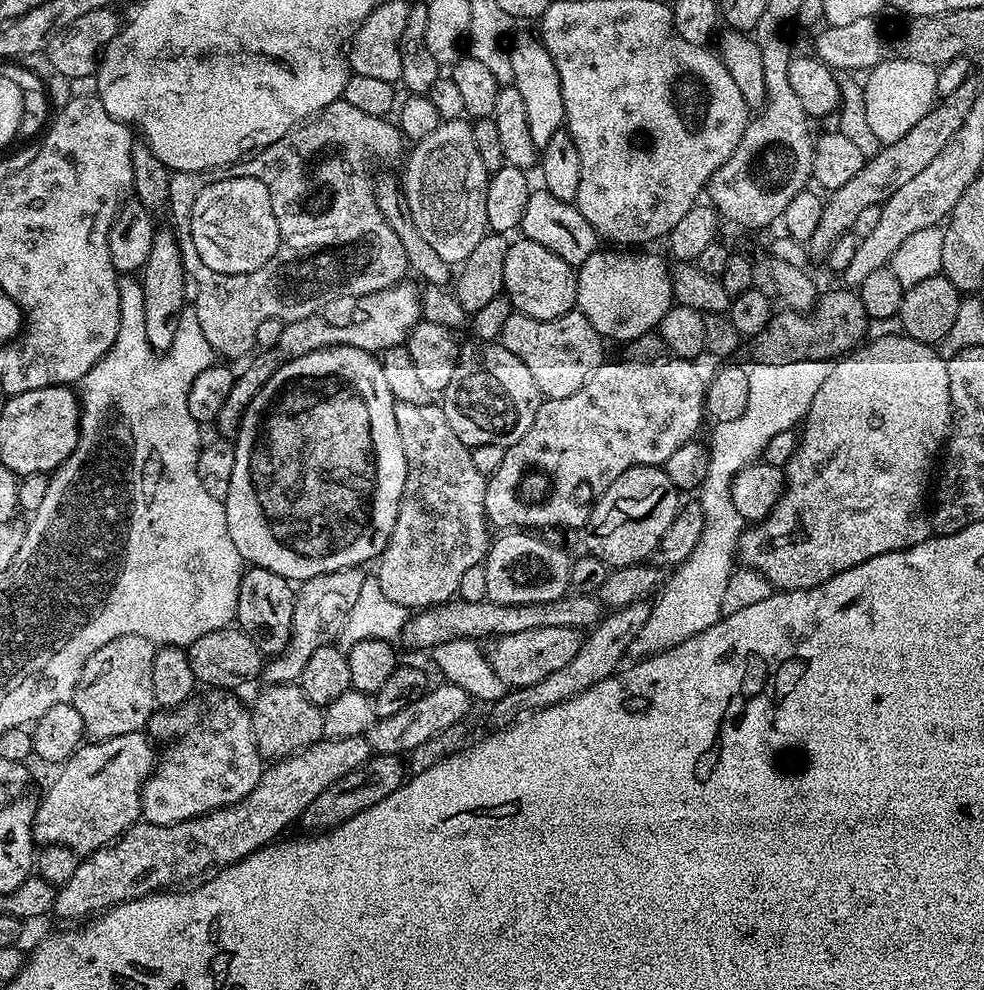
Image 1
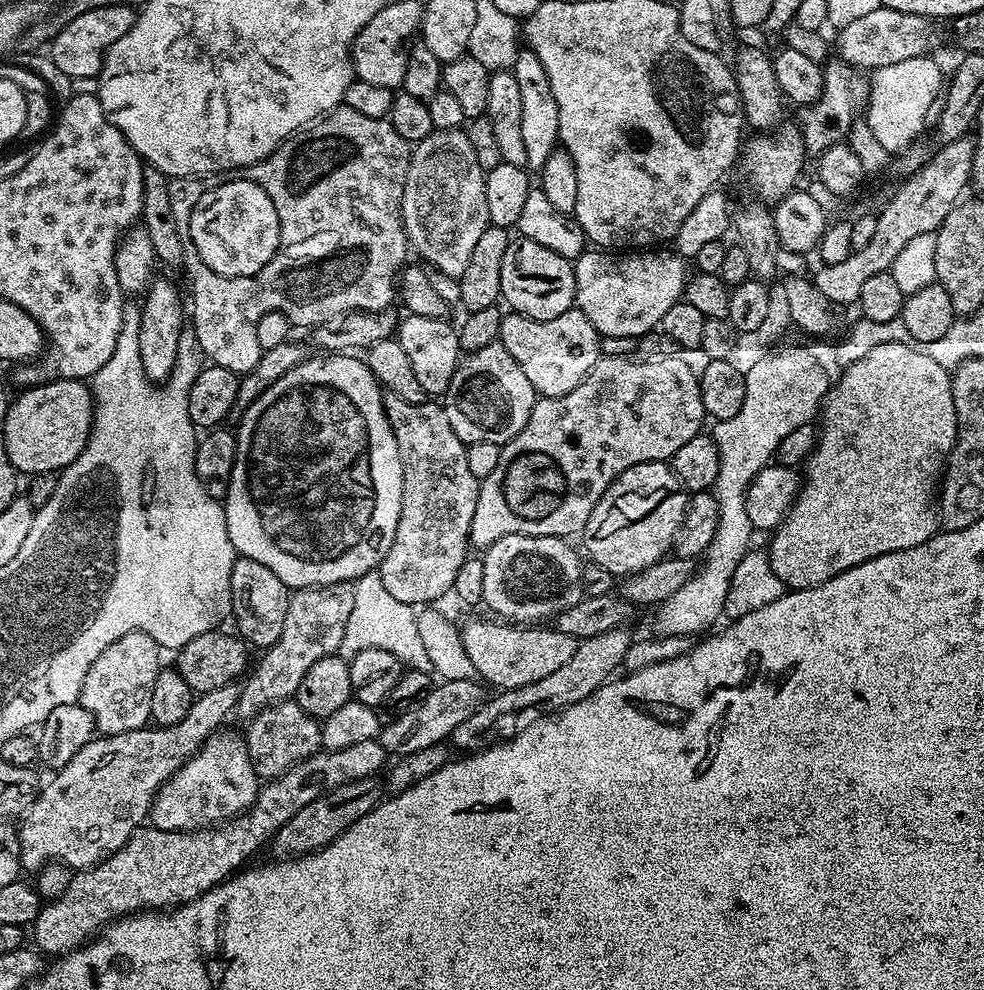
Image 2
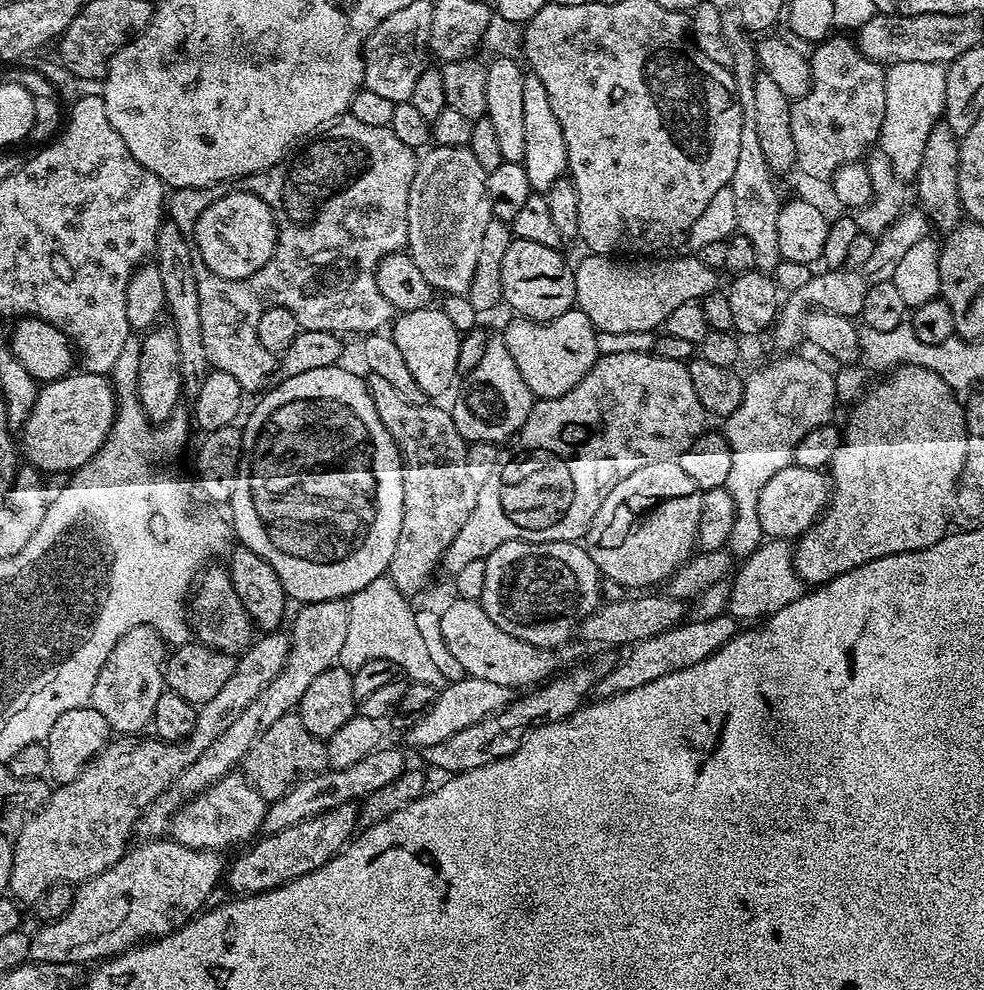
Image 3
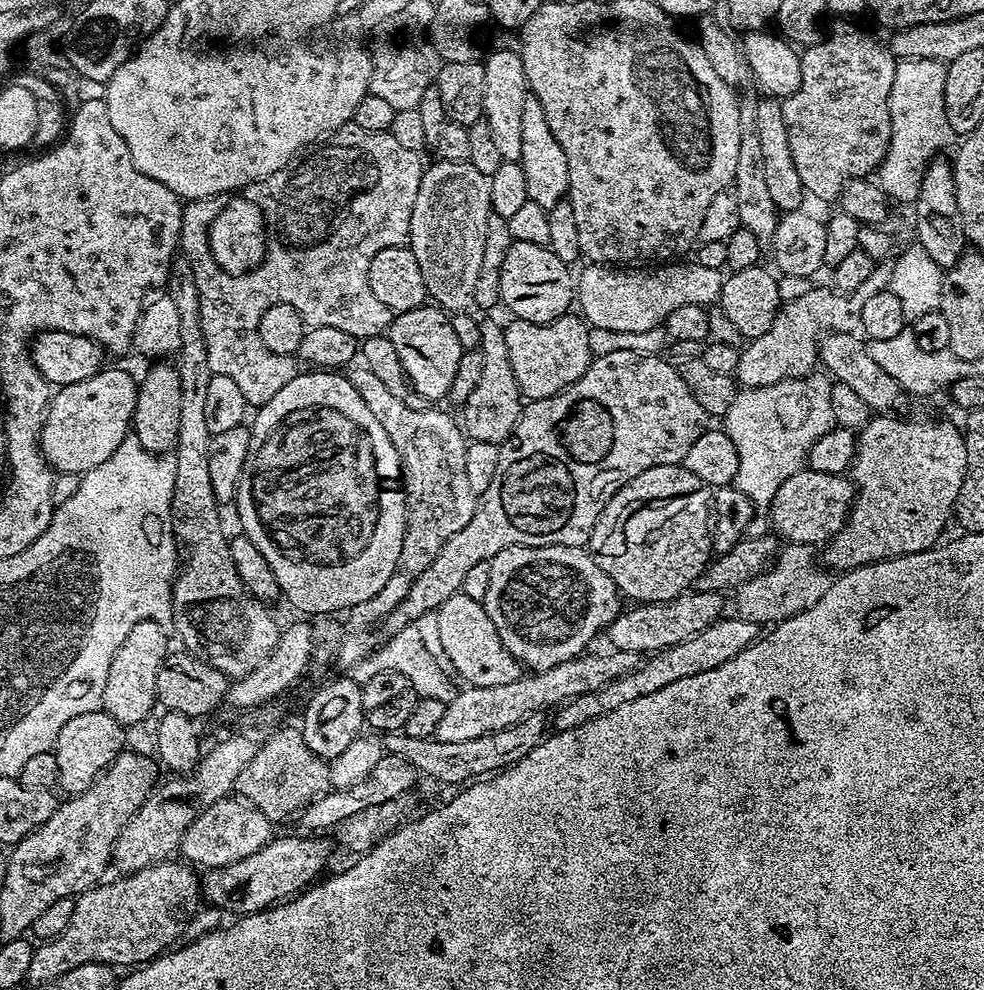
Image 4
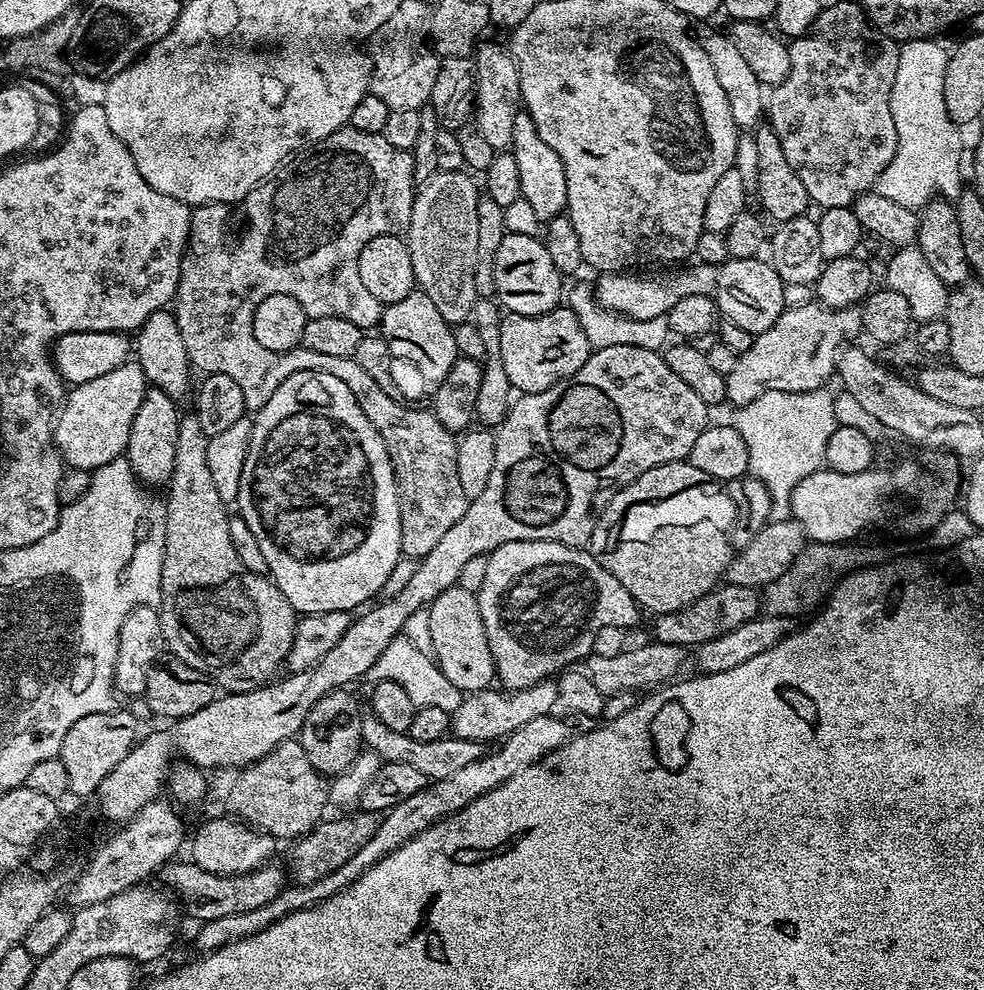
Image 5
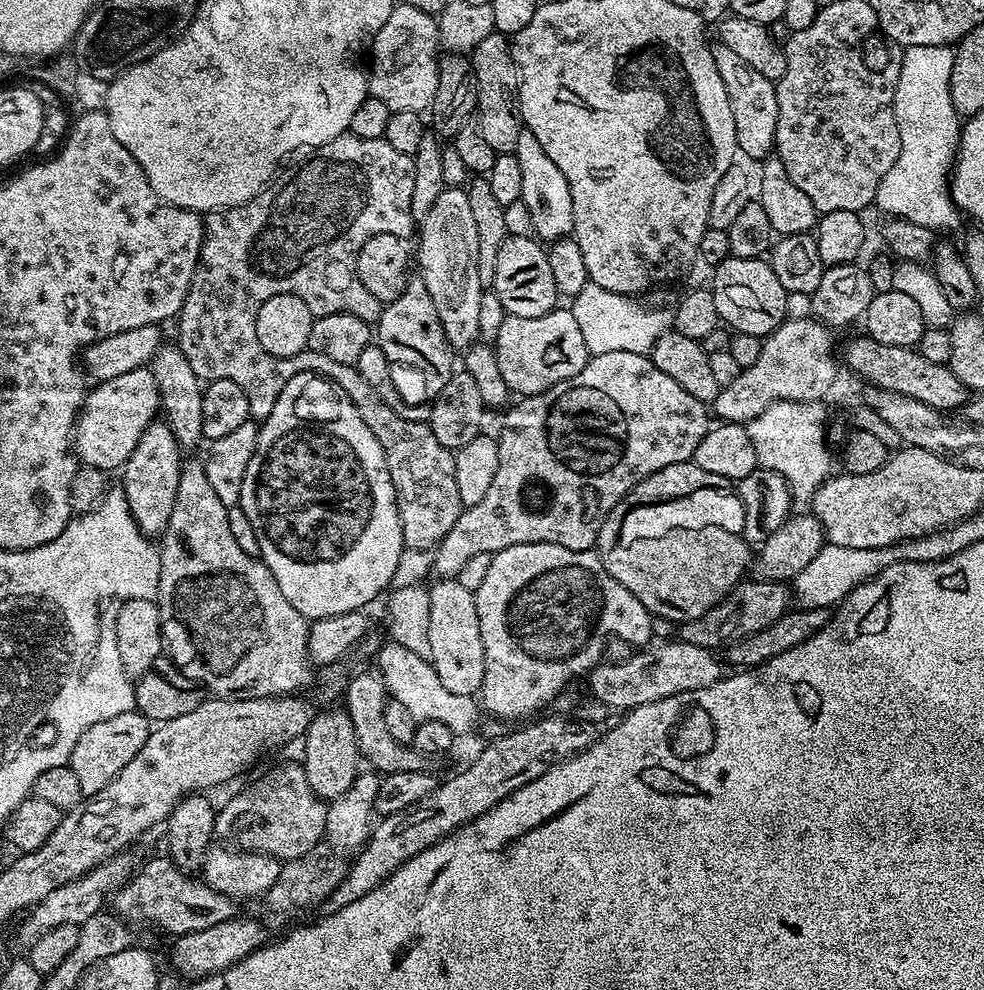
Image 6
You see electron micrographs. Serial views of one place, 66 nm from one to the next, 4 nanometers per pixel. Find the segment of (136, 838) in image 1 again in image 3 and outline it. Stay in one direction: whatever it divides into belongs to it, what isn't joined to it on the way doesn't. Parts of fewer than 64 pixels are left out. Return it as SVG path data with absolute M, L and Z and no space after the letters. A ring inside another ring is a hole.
M381 746L376 751L366 754L366 758L354 762L354 766L315 773L301 780L295 787L289 788L285 796L267 805L263 831L268 834L281 832L306 818L328 812L331 808L363 801L364 797L369 796L374 790L390 786L390 782L394 782L394 778L398 778L405 770L403 754L396 748ZM171 838L140 842L135 848L136 845L125 852L118 863L110 866L110 870L79 885L72 897L70 910L66 910L61 920L41 923L40 929L31 933L30 957L35 963L91 965L119 956L127 948L135 948L153 938L171 936L209 903L208 895L215 890L219 880L221 883L226 872L226 860L221 853L182 846Z

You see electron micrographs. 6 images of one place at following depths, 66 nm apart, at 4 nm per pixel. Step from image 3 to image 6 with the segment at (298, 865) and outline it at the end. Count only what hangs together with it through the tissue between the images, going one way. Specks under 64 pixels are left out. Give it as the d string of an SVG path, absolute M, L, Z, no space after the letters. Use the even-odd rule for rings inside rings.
M167 855L152 856L141 863L130 879L111 897L110 908L115 915L129 925L145 924L165 932L168 938L194 934L226 922L237 915L237 905L226 894L218 894L203 879L189 874Z

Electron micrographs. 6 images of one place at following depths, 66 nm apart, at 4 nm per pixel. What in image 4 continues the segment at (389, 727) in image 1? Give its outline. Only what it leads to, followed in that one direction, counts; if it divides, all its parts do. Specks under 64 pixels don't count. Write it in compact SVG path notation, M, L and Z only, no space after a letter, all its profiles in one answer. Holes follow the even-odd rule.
M613 651L612 656L599 656L598 653L591 652L575 656L566 662L558 662L558 666L550 666L541 672L522 674L514 682L506 682L506 686L461 687L461 692L459 689L445 703L442 720L438 722L434 733L435 739L442 742L466 742L469 738L480 738L509 728L532 712L552 710L574 696L596 692L603 684L615 676L631 672L638 664L638 656L634 652Z

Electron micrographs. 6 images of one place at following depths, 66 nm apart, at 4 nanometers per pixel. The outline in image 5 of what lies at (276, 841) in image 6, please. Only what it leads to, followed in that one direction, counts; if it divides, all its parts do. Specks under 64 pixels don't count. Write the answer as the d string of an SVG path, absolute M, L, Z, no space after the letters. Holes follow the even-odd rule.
M299 739L284 740L274 750L270 750L270 754L266 754L255 764L247 765L237 776L240 777L233 782L232 789L228 792L228 804L236 811L233 812L235 819L259 831L266 832L273 838L306 836L321 820L325 819L324 807L329 807L330 804L328 798L330 784L321 775L321 772L311 765Z

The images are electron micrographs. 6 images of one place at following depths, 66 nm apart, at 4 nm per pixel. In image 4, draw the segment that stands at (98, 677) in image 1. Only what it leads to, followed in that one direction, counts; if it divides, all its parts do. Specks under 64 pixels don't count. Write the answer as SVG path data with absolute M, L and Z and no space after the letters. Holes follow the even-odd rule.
M143 620L126 634L126 642L118 646L114 658L110 662L110 670L106 674L106 690L104 691L103 711L109 712L119 724L131 726L139 720L144 720L152 712L152 707L157 707L156 687L158 686L158 670L164 665L165 656L169 655L168 636L164 633L165 625L158 620Z

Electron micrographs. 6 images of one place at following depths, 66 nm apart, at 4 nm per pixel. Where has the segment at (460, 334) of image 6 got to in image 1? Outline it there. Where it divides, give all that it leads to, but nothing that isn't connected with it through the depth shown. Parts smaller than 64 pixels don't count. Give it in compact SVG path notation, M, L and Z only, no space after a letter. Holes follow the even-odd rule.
M467 119L445 120L438 126L438 130L434 130L434 134L430 134L426 138L415 141L412 153L408 156L408 165L404 168L404 176L402 175L402 187L404 190L404 200L408 204L408 213L414 222L414 226L418 228L418 234L422 238L422 242L433 248L434 254L438 254L438 258L442 258L442 262L446 262L450 266L459 266L464 263L464 259L470 254L470 250L474 250L474 246L478 246L478 242L482 242L484 236L489 235L488 219L486 218L486 190L488 189L488 177L490 173L486 170L486 166L482 166L482 157L478 155L478 149L474 146L474 134L472 133L472 124Z

